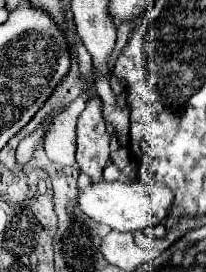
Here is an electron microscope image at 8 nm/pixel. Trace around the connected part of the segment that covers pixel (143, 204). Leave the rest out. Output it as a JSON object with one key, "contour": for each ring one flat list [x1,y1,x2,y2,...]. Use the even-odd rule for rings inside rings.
{"contour":[[99,181,93,187,79,193,79,205,81,205,83,213,87,213,97,223,103,223,117,231,137,231,137,229,147,229,147,227,165,223,169,209,173,205,173,193,171,193,171,189,167,189,165,185,159,185,159,183]]}

